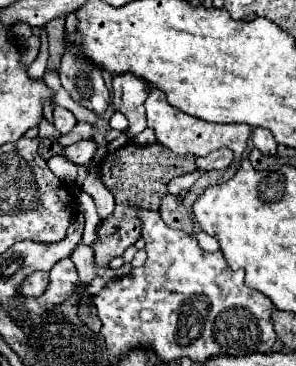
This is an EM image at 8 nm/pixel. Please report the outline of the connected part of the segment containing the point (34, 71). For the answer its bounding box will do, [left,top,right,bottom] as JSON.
[27,30,49,79]

